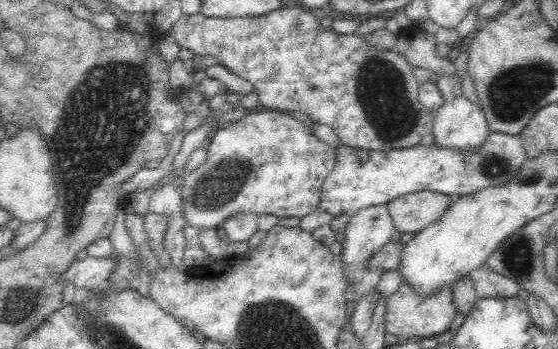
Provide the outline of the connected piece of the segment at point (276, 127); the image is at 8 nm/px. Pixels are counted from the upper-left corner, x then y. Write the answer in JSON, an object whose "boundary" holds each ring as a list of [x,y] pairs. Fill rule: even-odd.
{"boundary":[[[256,109],[252,112],[246,112],[246,115],[236,122],[226,123],[220,129],[215,130],[215,136],[211,138],[211,144],[207,146],[207,162],[197,168],[193,172],[189,172],[183,180],[183,198],[182,210],[184,218],[191,226],[199,226],[199,228],[221,227],[221,222],[225,221],[231,214],[251,212],[258,215],[275,214],[275,216],[296,216],[301,218],[310,212],[318,209],[321,196],[321,189],[327,175],[335,168],[336,163],[336,148],[330,148],[325,142],[313,133],[313,129],[305,123],[297,121],[295,117],[291,117],[288,113],[273,110]]]}

